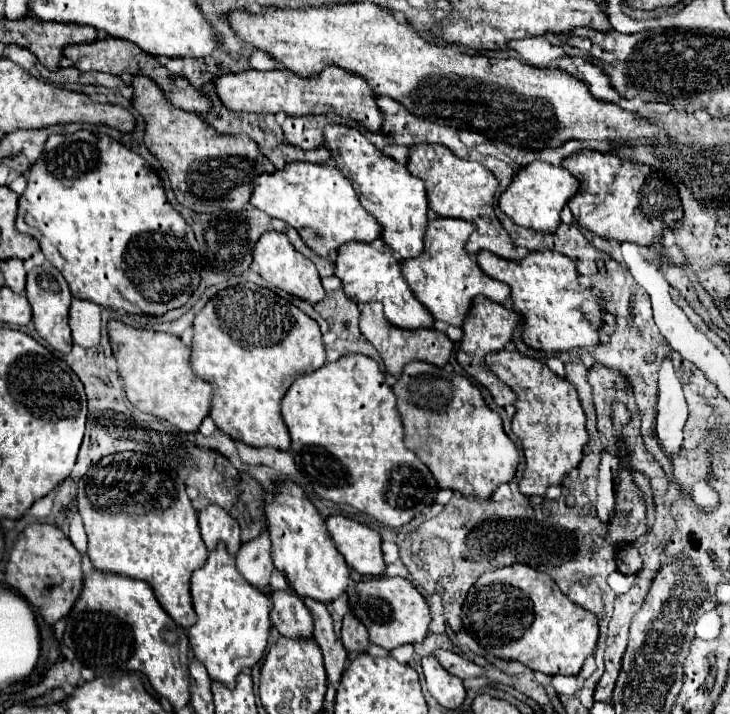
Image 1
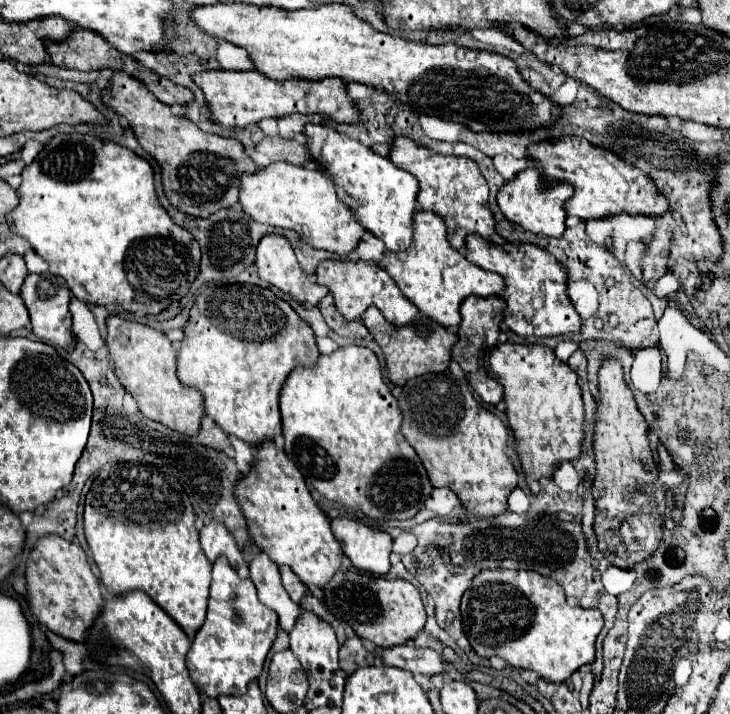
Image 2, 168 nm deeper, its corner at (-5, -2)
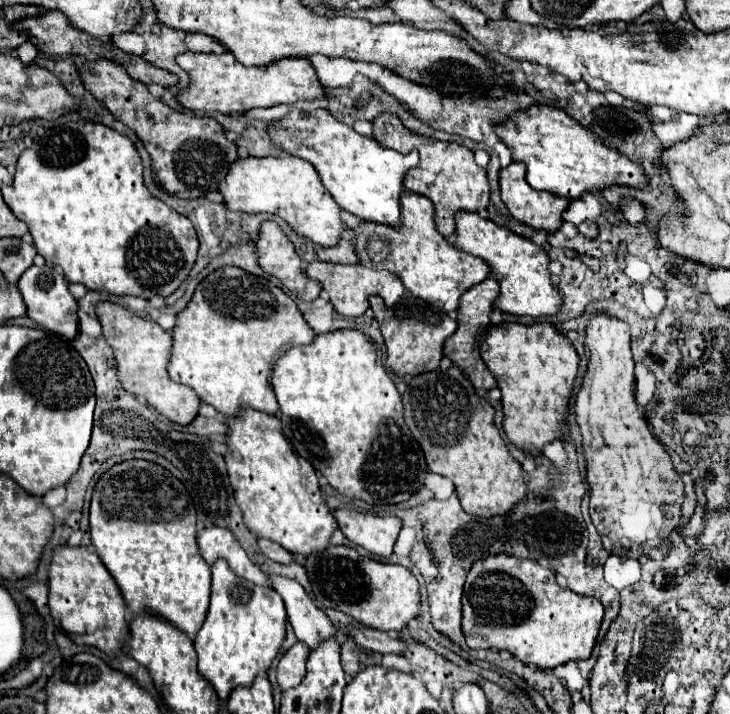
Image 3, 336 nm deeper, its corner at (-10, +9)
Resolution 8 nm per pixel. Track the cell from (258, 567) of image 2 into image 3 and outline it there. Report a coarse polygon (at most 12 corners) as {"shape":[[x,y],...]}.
{"shape":[[268,575],[300,641],[314,647],[336,635],[298,581]]}

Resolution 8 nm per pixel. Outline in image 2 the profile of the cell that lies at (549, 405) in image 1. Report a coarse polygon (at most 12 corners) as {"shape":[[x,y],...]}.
{"shape":[[499,342],[489,376],[527,482],[575,460],[577,374],[543,344]]}

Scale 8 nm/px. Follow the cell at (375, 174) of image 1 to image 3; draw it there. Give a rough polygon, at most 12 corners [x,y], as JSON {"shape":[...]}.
{"shape":[[324,109],[272,121],[344,211],[400,227],[408,155]]}

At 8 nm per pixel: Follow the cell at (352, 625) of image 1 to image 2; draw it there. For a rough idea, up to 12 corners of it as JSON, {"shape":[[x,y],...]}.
{"shape":[[353,636],[339,648],[345,674],[369,666],[369,652]]}

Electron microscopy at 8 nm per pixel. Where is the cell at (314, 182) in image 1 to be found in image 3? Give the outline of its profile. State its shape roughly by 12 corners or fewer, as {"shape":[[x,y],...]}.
{"shape":[[238,159],[218,191],[232,211],[272,213],[322,247],[342,209],[314,165]]}

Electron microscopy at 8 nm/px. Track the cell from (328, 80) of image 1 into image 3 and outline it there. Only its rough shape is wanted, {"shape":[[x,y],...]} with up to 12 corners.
{"shape":[[184,53],[196,115],[324,99],[310,59],[246,67],[232,53]]}

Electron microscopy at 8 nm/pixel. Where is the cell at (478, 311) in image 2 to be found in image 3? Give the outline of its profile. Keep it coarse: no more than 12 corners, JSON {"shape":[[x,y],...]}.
{"shape":[[488,277],[460,297],[458,329],[444,355],[466,371],[474,389],[498,387],[478,351],[478,333],[500,285]]}

